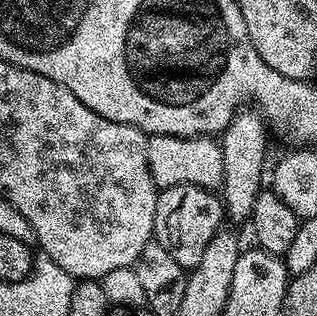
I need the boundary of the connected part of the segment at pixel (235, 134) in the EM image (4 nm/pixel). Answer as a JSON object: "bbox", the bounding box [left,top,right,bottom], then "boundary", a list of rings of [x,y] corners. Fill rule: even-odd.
{"bbox":[219,109,270,223],"boundary":[[[242,109],[234,115],[229,126],[220,132],[219,142],[223,153],[223,185],[219,198],[225,208],[225,214],[231,220],[241,223],[252,220],[255,209],[255,197],[263,189],[267,179],[265,154],[269,151],[270,128],[262,114],[256,109]]]}

